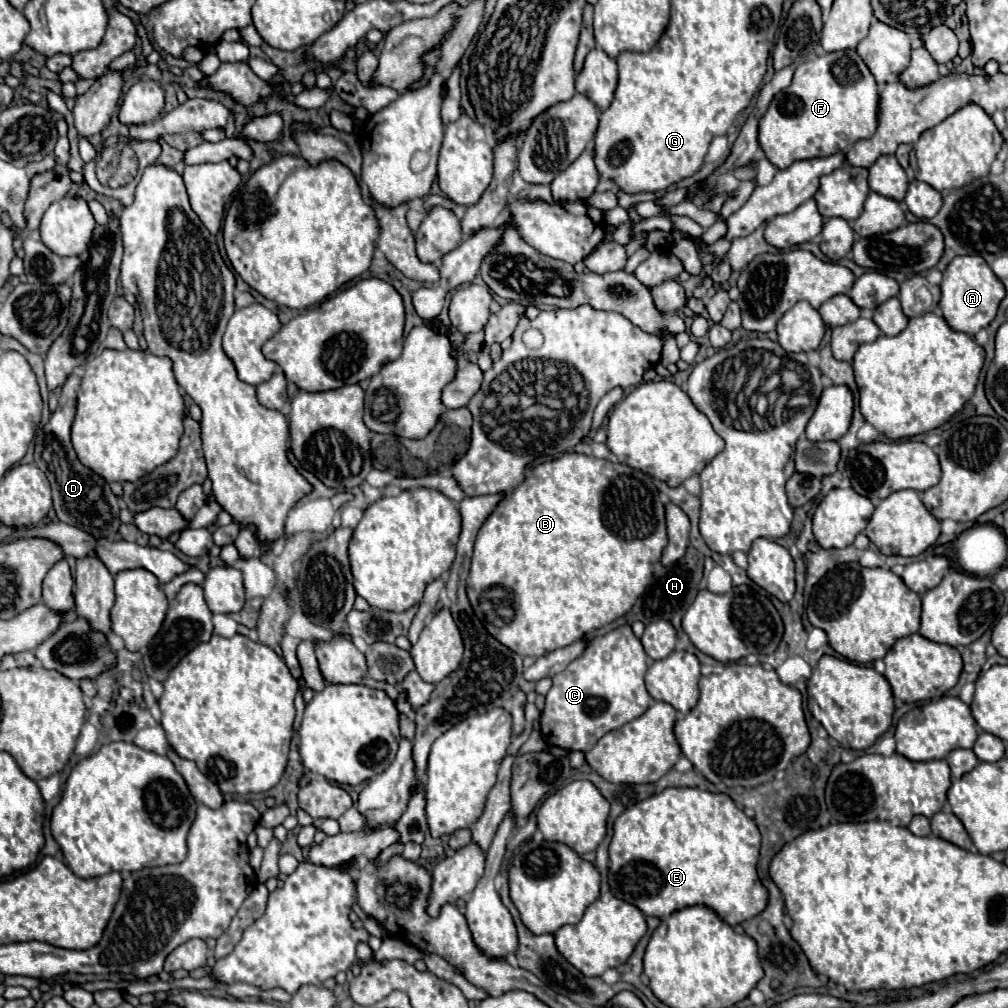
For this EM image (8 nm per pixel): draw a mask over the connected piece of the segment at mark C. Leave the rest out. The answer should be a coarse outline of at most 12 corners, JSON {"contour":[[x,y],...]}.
{"contour":[[628,624],[552,678],[544,740],[588,752],[642,716],[648,656]]}

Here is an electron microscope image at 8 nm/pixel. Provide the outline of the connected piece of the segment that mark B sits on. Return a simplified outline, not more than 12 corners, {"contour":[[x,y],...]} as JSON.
{"contour":[[568,452],[474,546],[468,598],[532,658],[632,608],[668,538],[648,474]]}

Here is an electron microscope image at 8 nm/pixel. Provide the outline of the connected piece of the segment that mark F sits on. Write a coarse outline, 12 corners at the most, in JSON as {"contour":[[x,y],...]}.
{"contour":[[856,50],[802,62],[760,120],[780,170],[876,132]]}

